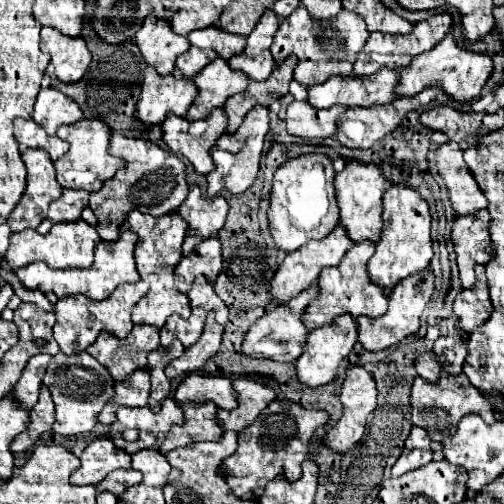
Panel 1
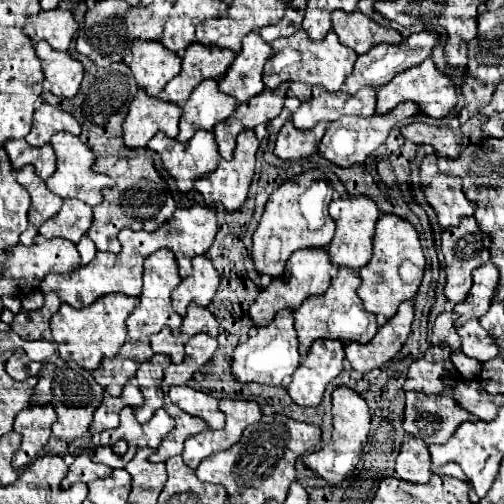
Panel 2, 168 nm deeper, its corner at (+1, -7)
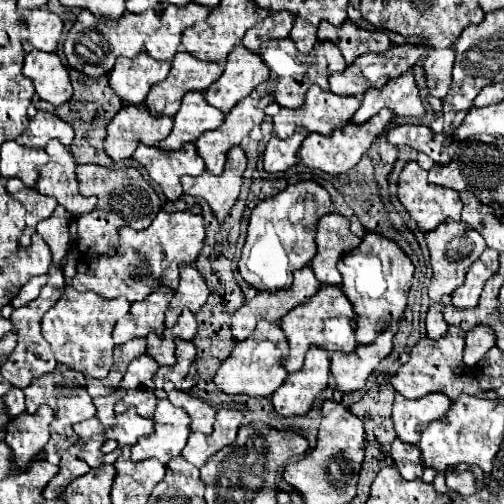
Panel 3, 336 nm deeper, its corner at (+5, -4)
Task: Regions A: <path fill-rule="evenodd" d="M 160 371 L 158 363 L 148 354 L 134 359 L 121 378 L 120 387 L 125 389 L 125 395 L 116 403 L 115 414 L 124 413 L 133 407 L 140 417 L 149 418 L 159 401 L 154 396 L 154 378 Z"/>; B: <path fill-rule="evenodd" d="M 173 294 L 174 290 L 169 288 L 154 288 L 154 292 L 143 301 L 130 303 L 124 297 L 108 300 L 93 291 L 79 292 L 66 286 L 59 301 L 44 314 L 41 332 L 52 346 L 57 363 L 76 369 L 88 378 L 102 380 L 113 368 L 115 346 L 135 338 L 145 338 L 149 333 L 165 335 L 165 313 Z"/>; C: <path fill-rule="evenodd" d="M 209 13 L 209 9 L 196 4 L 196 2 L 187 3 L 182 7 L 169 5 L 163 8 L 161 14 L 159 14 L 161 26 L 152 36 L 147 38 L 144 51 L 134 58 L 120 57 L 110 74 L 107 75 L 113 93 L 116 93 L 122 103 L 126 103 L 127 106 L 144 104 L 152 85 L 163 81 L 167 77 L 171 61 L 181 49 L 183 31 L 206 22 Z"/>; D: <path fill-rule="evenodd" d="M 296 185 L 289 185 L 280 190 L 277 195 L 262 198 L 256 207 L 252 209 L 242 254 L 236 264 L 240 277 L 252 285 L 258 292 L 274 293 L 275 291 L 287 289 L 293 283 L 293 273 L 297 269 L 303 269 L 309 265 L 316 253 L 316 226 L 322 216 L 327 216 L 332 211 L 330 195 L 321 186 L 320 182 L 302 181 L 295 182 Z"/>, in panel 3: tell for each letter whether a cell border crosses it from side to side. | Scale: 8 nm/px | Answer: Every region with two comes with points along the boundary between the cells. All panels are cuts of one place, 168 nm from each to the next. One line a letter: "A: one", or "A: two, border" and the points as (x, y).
A: one
B: two, border (131, 303), (127, 312), (113, 326), (112, 340), (115, 345)
C: two, border (143, 51), (157, 60), (168, 60), (170, 62)
D: one

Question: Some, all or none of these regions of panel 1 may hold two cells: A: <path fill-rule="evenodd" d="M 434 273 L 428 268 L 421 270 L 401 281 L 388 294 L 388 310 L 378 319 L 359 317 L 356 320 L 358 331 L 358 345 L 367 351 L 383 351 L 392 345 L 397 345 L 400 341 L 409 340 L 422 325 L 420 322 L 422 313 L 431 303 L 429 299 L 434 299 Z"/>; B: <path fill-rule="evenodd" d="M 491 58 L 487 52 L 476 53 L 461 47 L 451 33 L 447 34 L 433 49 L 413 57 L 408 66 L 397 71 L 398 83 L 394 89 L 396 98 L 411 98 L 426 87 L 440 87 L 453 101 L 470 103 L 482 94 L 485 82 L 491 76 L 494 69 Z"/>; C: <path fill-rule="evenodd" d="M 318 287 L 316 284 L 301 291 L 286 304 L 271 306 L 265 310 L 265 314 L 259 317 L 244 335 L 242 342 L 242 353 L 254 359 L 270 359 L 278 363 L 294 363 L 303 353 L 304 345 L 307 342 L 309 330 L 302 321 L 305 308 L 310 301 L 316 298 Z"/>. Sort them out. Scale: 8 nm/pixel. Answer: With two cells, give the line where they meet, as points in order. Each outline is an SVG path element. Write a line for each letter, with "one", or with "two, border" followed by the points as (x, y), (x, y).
A: one
B: one
C: one

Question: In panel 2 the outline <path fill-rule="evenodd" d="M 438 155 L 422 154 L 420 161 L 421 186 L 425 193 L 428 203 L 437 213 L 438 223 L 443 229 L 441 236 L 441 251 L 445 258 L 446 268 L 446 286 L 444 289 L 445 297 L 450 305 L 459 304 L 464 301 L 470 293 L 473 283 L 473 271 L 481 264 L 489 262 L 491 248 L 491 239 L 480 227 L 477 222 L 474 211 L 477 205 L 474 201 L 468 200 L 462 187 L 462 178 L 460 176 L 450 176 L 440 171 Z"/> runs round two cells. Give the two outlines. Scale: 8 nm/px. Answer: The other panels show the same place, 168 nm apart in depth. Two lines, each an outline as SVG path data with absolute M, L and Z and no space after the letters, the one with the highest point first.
M422 154L420 161L421 186L428 203L437 213L442 229L460 225L462 219L473 216L477 205L468 200L460 176L440 171L438 155Z
M475 216L462 219L458 226L443 229L441 235L441 251L444 254L446 268L444 294L449 304L455 305L464 301L465 297L470 293L473 283L472 274L475 268L489 262L491 239L489 239L488 235L485 235Z

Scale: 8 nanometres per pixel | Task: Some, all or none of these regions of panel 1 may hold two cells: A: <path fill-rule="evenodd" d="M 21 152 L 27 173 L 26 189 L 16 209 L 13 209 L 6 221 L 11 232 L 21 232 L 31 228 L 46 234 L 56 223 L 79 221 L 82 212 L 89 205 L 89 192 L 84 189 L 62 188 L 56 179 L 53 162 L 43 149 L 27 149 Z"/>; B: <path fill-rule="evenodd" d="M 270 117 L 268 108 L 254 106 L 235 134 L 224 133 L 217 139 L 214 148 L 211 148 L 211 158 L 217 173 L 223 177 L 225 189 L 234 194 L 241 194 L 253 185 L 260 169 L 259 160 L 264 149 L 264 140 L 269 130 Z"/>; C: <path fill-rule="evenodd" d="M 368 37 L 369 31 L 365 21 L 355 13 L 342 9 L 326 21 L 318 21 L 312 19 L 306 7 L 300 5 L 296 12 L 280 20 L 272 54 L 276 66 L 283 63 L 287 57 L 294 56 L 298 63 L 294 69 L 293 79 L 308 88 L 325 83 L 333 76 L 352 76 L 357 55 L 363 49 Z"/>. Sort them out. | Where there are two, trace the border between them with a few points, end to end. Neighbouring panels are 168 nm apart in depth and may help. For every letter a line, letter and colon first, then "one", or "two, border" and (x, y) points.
A: two, border (63, 188), (61, 194), (49, 204), (46, 216), (36, 228)
B: one
C: one

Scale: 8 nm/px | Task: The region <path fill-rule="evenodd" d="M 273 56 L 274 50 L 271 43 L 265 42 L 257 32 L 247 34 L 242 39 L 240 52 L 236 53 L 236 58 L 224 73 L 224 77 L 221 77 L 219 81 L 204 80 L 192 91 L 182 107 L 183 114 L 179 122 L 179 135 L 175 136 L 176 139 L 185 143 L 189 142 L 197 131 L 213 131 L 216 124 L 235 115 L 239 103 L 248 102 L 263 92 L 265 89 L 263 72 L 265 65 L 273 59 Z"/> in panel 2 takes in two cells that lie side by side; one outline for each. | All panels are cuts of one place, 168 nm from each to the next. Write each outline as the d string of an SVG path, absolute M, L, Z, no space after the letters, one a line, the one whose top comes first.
M257 32L247 34L242 39L240 52L236 53L230 68L218 81L220 90L233 96L239 103L248 102L259 95L265 89L265 65L273 56L271 43L265 42Z
M209 79L200 82L184 103L183 114L179 122L179 135L175 136L180 142L189 142L197 131L213 131L216 124L226 121L235 115L239 102L230 94L225 94L219 88L217 80Z

